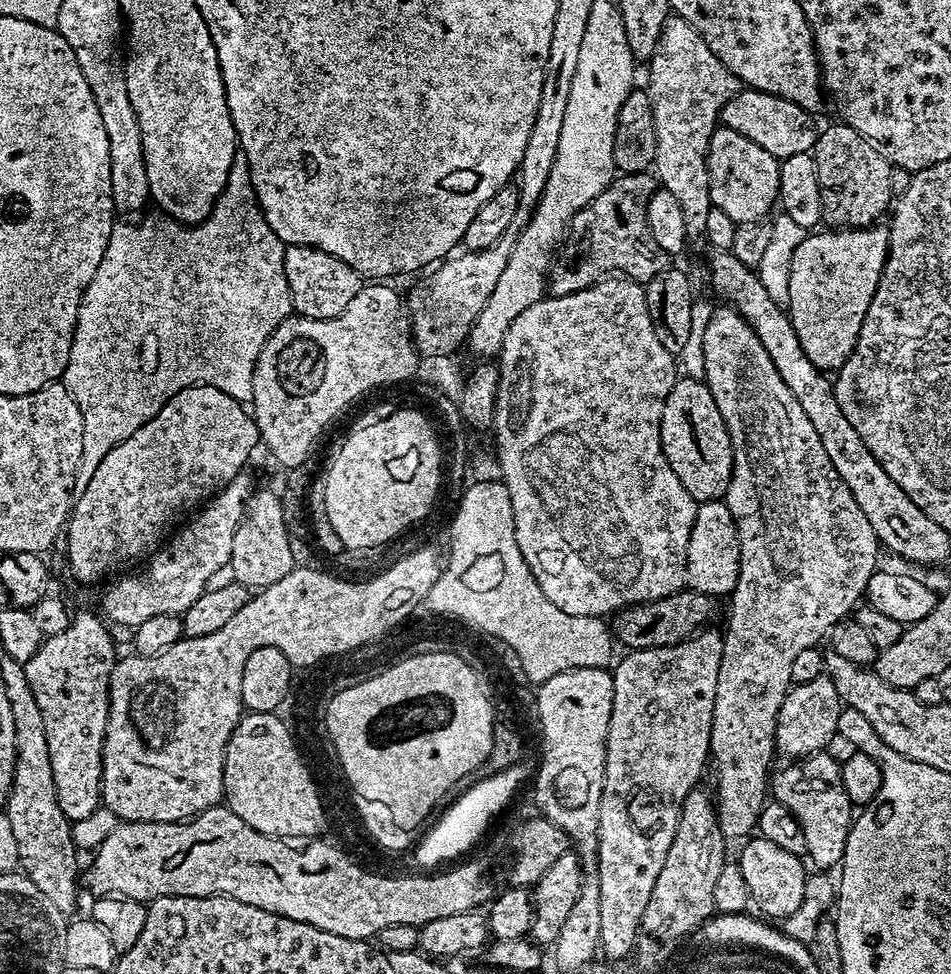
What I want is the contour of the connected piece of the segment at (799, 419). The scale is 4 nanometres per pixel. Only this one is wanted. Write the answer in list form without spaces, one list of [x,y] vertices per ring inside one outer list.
[[[720,306],[720,309],[718,309],[717,312],[709,318],[708,325],[706,325],[704,328],[704,337],[702,337],[700,340],[700,348],[702,351],[704,351],[704,373],[702,373],[702,379],[704,383],[708,385],[708,389],[712,395],[712,400],[716,404],[716,409],[719,410],[720,417],[724,420],[724,425],[728,431],[728,441],[732,443],[732,476],[728,480],[728,486],[724,490],[722,499],[724,501],[724,505],[728,507],[728,510],[732,515],[733,523],[736,524],[736,542],[740,548],[740,573],[738,574],[736,588],[733,590],[730,597],[730,603],[732,603],[732,617],[730,617],[728,620],[728,632],[725,631],[723,633],[724,649],[722,650],[722,662],[718,666],[718,686],[714,690],[714,712],[712,714],[712,725],[710,726],[710,746],[708,747],[710,753],[710,776],[712,772],[712,780],[714,783],[716,783],[716,796],[714,792],[714,800],[718,805],[719,824],[723,831],[727,833],[729,837],[732,837],[740,836],[743,834],[743,832],[750,831],[751,828],[753,831],[754,825],[760,819],[760,810],[766,803],[766,789],[770,784],[770,769],[773,767],[772,756],[774,757],[774,747],[776,744],[776,715],[782,706],[784,695],[788,693],[788,689],[792,684],[792,679],[790,678],[790,662],[794,662],[795,656],[799,654],[801,650],[806,650],[807,648],[816,648],[817,645],[819,645],[819,640],[827,637],[828,633],[832,631],[832,627],[834,627],[835,624],[841,623],[841,621],[847,617],[844,615],[846,615],[848,611],[851,613],[853,609],[855,609],[857,605],[861,603],[866,586],[870,582],[870,578],[878,570],[878,564],[876,564],[876,555],[878,555],[879,552],[882,552],[882,545],[880,541],[877,540],[874,530],[870,526],[870,522],[866,522],[866,514],[862,514],[862,510],[858,506],[858,502],[854,502],[854,494],[850,494],[850,490],[848,487],[846,487],[846,485],[844,485],[844,483],[842,483],[840,476],[834,470],[834,466],[830,462],[830,458],[826,454],[826,450],[822,450],[822,438],[818,438],[818,432],[814,430],[814,426],[810,426],[810,418],[806,418],[806,414],[802,414],[802,406],[798,406],[798,402],[794,398],[794,394],[790,394],[790,390],[786,386],[786,382],[782,382],[782,378],[778,374],[778,370],[774,370],[774,364],[770,362],[770,354],[766,354],[766,348],[762,346],[760,339],[758,339],[754,334],[754,330],[750,327],[750,325],[747,324],[746,321],[744,321],[733,308]]]

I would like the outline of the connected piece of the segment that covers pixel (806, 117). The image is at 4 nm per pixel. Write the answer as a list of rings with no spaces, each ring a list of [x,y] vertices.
[[[742,90],[734,98],[730,98],[730,102],[726,102],[720,112],[719,123],[730,130],[738,130],[738,134],[750,138],[750,142],[758,142],[762,150],[781,161],[794,154],[811,152],[818,135],[818,127],[812,120],[815,120],[813,113],[786,98],[755,90]]]

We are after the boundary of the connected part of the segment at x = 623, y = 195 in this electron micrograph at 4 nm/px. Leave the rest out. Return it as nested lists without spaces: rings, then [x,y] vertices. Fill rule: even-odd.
[[[647,171],[620,174],[609,182],[606,190],[598,194],[598,198],[594,198],[585,208],[578,210],[566,233],[566,243],[555,253],[548,269],[546,284],[553,297],[559,298],[581,292],[591,284],[596,284],[613,274],[619,274],[621,277],[637,282],[647,282],[655,278],[656,273],[662,268],[662,263],[660,264],[662,256],[646,226],[645,208],[650,194],[655,192],[657,187],[658,181],[655,175]]]

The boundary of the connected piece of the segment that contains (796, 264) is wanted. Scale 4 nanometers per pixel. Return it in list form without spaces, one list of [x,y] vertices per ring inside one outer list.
[[[880,227],[817,231],[815,234],[808,234],[794,251],[789,276],[788,312],[806,358],[818,369],[838,370],[846,363],[856,344],[862,318],[870,306],[870,298],[873,297],[888,257],[888,228]]]

